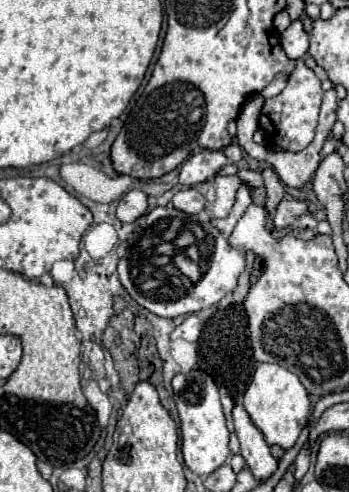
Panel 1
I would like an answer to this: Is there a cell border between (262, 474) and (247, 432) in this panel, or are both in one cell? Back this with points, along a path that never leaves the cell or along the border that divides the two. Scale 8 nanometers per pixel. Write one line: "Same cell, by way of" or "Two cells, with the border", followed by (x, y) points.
Same cell, by way of (262, 473)

